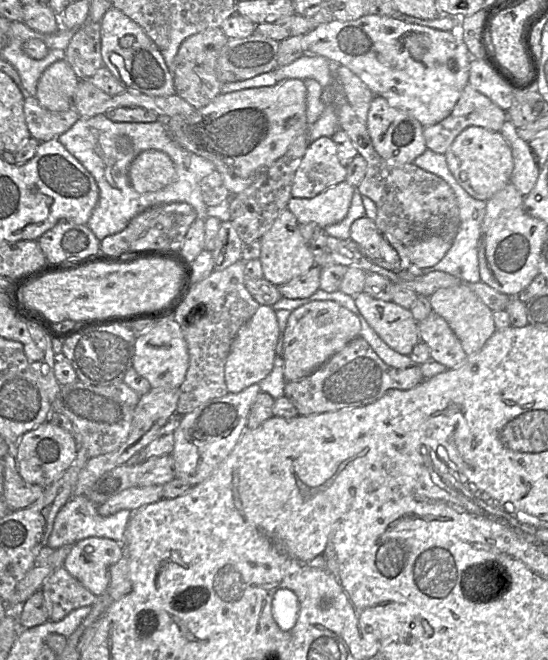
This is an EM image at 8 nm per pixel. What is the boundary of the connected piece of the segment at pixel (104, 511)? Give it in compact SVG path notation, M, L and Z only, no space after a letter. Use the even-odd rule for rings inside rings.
M162 485L130 487L112 496L107 502L97 506L101 516L109 516L121 509L135 511L162 498Z

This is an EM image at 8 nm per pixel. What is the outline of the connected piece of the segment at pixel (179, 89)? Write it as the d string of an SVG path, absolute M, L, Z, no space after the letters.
M221 27L210 28L187 38L179 47L174 62L176 94L199 109L221 94L223 83L217 76L217 61L229 38Z

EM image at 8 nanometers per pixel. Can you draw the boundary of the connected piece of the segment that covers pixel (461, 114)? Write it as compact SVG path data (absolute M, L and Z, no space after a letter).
M467 84L452 112L442 121L424 127L425 144L429 150L445 154L456 136L465 128L479 126L488 130L500 131L507 119L506 111Z

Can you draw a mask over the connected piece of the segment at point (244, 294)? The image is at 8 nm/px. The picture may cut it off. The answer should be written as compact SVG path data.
M243 259L236 261L224 270L214 270L208 277L193 284L173 316L174 320L180 325L189 353L189 367L183 383L179 387L179 399L175 415L183 416L205 402L228 393L224 371L232 341L239 328L252 317L259 306L259 303L246 289L245 261Z

